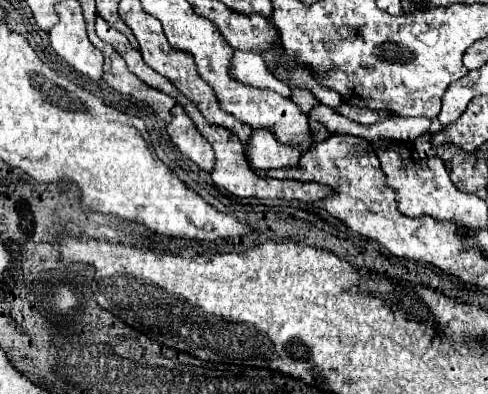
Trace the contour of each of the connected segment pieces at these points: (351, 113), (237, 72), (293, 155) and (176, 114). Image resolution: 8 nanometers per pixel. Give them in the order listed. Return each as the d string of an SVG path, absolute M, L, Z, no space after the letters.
M346 103L334 107L334 111L336 111L338 115L344 115L344 117L356 121L356 123L362 123L362 125L372 125L372 123L376 123L378 119L390 119L390 117L392 117L392 115L386 113L386 111L380 111L380 113L378 113L378 111L364 111L364 109L360 109L360 107L348 107Z
M236 51L230 63L232 65L228 65L228 73L232 75L232 79L236 79L244 85L270 89L270 91L275 91L283 97L290 97L288 85L278 79L272 79L274 75L268 71L268 67L264 67L264 59L258 53Z
M254 131L248 149L252 151L252 163L264 171L292 167L302 157L296 147L280 147L280 143L276 143L276 137L268 131Z
M174 105L172 109L172 121L168 123L168 135L176 149L194 161L202 171L212 171L214 167L214 151L210 143L196 131L194 123L184 115L184 109L180 105Z

